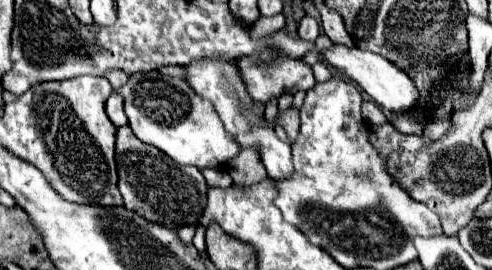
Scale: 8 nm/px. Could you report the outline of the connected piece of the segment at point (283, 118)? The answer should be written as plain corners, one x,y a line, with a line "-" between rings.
287,110
287,112
279,114
279,118
277,118
277,122
275,122
275,124
287,126
289,140
291,140
292,143
297,140
299,135
299,114
297,114
295,110

